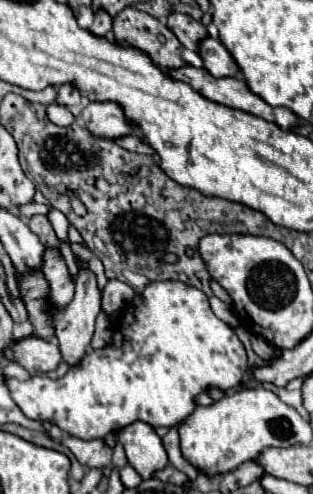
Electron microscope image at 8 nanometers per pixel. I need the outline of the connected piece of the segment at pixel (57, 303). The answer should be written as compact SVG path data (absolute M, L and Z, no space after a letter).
M55 247L45 249L41 273L45 273L45 279L49 281L49 301L53 301L53 309L61 311L73 299L75 281L69 273L67 263L61 257L59 249L55 249Z

